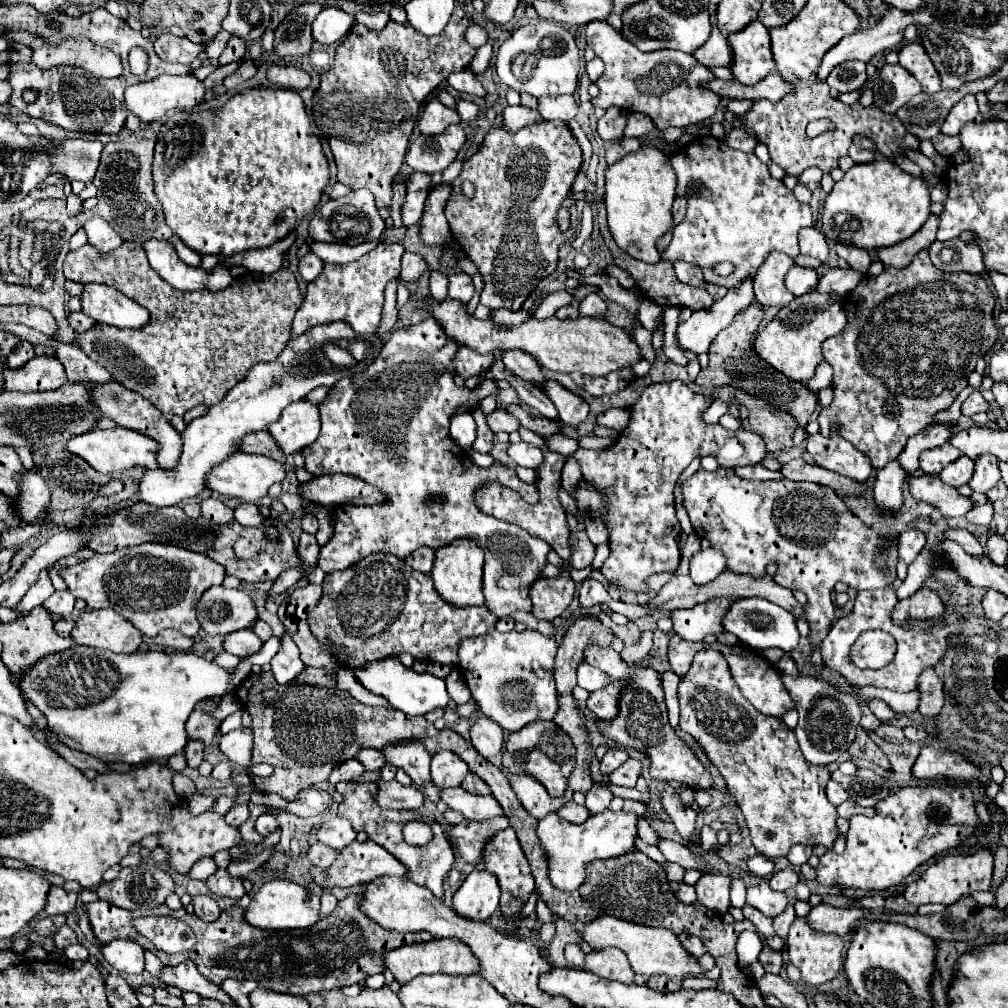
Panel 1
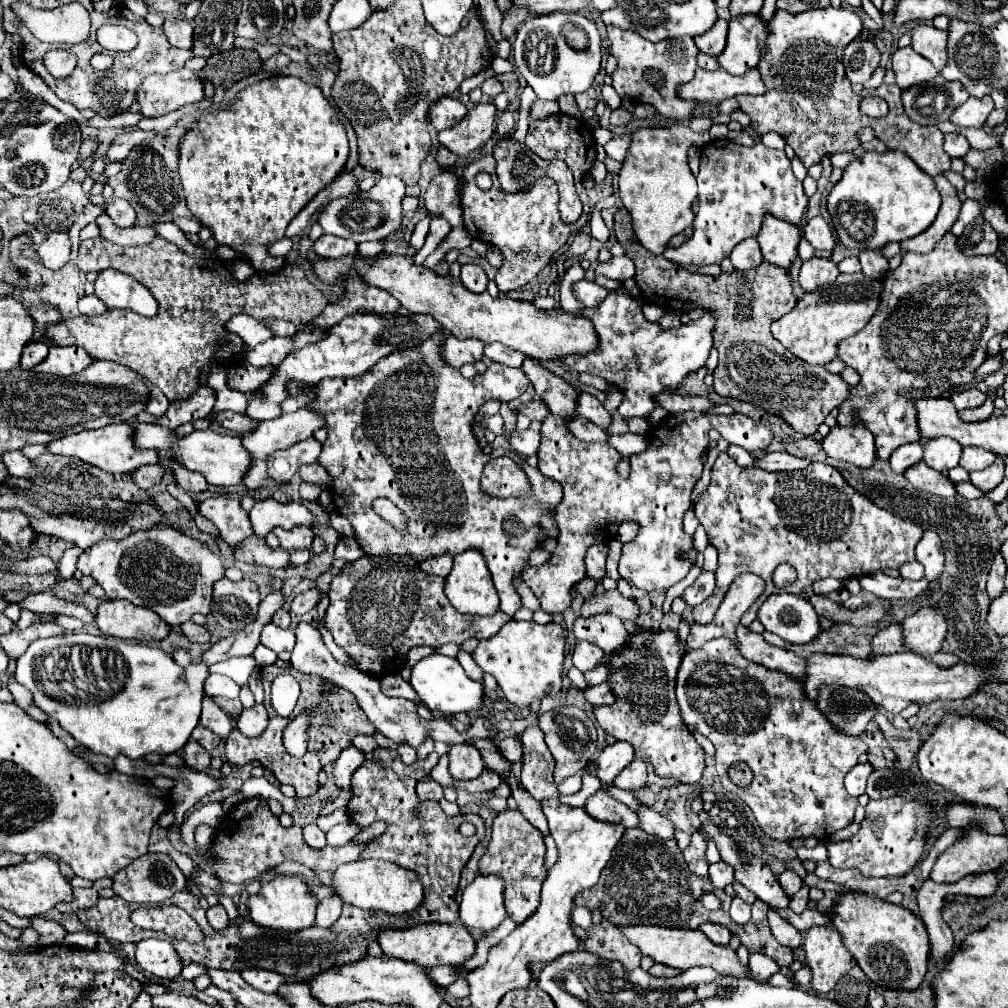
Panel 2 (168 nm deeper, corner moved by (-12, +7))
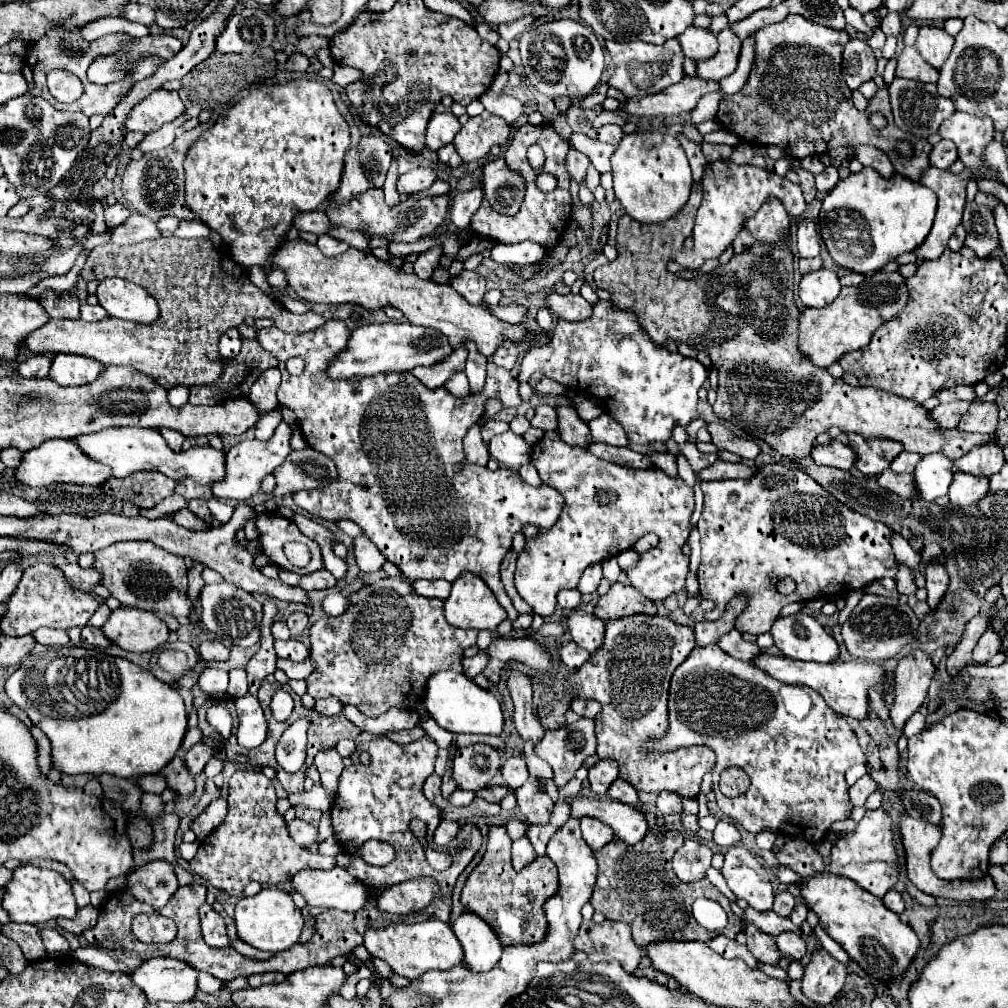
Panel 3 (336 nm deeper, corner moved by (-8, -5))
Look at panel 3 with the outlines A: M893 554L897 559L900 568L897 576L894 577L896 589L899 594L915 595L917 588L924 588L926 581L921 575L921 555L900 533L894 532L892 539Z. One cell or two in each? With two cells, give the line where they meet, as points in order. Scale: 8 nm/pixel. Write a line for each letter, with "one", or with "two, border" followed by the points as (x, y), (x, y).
A: two, border (900, 566), (905, 565), (911, 571), (913, 582), (918, 587)

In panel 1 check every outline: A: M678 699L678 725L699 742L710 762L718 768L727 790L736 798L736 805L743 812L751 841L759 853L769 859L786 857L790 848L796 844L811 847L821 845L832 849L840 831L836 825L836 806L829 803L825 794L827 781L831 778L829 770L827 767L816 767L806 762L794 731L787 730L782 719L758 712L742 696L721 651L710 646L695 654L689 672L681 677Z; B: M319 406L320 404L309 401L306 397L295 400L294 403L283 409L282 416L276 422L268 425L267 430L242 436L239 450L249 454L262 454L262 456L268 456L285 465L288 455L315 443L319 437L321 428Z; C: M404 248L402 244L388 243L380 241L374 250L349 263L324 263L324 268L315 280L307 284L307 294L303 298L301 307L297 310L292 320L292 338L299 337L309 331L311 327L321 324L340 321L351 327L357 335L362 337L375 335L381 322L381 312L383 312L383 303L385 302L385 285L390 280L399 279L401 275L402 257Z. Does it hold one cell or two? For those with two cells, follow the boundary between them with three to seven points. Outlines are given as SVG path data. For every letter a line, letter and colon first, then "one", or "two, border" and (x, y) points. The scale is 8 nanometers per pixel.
A: one
B: two, border (267, 429), (277, 445), (287, 455)
C: one

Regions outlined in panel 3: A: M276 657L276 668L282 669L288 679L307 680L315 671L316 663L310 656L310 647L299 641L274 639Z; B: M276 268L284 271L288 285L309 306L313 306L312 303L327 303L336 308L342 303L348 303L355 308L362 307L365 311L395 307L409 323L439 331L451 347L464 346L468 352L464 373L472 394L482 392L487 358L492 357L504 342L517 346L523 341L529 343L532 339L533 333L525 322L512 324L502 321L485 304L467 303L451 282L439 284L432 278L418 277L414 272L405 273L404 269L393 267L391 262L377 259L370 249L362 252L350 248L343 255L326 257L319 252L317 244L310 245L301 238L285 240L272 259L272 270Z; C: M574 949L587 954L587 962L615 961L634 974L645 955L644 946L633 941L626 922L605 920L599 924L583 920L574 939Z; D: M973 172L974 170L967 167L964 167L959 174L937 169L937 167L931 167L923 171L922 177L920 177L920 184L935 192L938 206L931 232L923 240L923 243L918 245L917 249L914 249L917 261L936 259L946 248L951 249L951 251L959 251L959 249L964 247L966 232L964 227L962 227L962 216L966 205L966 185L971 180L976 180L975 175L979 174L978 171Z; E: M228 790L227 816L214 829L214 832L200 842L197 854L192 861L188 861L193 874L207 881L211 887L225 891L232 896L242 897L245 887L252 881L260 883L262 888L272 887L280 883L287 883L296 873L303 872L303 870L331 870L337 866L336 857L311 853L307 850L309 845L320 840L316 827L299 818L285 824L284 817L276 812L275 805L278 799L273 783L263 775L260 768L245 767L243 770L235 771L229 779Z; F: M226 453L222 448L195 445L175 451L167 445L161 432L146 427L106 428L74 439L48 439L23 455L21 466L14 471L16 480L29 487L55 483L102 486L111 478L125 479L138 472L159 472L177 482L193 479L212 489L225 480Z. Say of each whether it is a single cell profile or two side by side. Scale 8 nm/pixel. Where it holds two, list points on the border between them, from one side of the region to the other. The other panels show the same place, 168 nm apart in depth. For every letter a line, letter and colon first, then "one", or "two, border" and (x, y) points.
A: two, border (309, 656), (297, 661), (278, 658)
B: two, border (463, 345), (466, 342), (471, 342), (480, 353), (487, 357)
C: one
D: two, border (961, 224), (954, 229), (948, 238), (948, 247)
E: two, border (286, 825), (290, 837), (297, 844), (306, 848)
F: two, border (74, 439), (76, 444), (87, 455), (107, 464), (114, 477)

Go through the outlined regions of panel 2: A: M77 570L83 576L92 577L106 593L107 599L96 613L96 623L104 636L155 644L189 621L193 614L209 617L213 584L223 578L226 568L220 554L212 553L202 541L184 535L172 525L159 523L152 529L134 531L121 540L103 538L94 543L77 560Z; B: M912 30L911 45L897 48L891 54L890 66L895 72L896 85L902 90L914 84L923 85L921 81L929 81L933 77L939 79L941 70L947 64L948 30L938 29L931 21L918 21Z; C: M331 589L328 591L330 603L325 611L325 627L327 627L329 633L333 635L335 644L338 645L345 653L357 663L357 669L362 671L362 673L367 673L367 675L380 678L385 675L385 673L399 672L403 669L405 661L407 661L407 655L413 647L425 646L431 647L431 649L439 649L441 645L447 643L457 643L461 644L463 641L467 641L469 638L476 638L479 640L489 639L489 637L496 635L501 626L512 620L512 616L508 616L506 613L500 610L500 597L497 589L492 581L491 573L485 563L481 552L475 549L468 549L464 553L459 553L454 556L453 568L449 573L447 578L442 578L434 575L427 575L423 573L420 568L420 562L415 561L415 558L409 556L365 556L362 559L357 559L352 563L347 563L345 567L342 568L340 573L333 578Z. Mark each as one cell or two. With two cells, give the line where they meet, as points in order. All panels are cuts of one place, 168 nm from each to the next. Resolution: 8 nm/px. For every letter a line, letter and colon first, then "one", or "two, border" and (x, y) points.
A: two, border (107, 599), (128, 599), (134, 604), (149, 608), (174, 629)
B: two, border (909, 46), (924, 56), (939, 72)
C: two, border (444, 578), (444, 595), (461, 612), (468, 615), (486, 615), (499, 610)

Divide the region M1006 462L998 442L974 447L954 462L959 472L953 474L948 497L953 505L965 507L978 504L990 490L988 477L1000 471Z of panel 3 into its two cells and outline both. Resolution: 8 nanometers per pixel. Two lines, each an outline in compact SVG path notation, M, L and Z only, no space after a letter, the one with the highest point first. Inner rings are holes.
M998 442L974 447L969 453L954 462L955 467L963 474L987 478L995 475L1005 464L1003 448Z
M957 472L948 490L948 497L953 505L965 507L978 504L986 498L990 490L989 478Z

